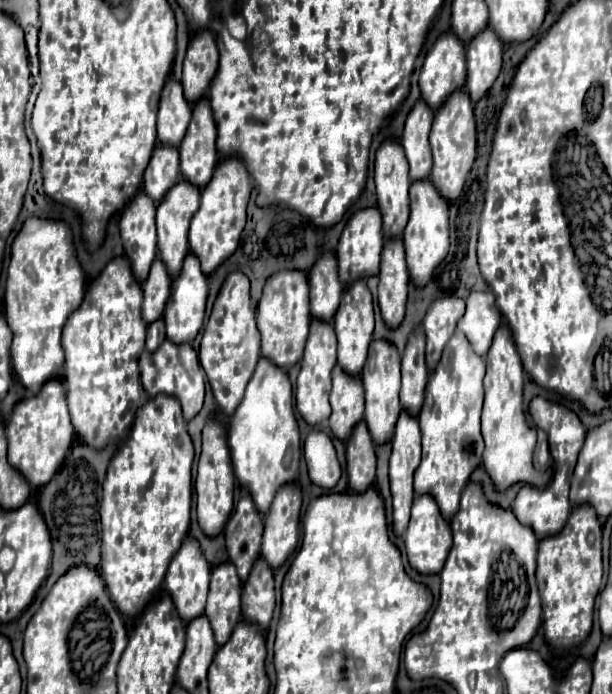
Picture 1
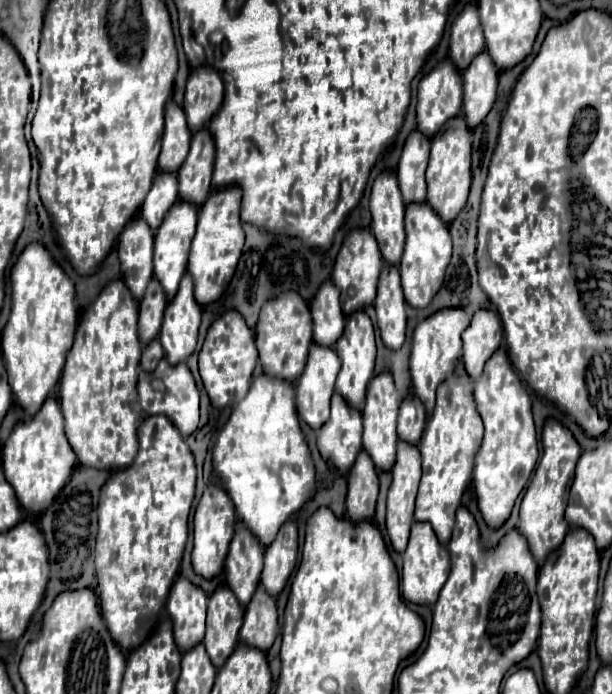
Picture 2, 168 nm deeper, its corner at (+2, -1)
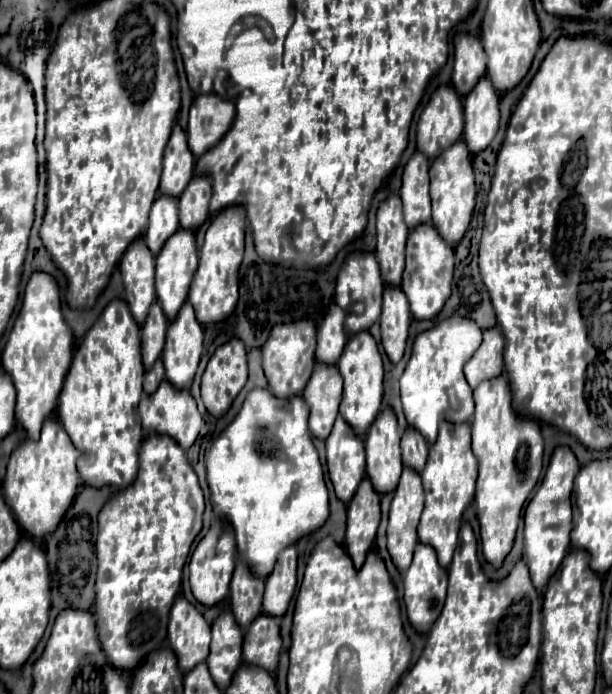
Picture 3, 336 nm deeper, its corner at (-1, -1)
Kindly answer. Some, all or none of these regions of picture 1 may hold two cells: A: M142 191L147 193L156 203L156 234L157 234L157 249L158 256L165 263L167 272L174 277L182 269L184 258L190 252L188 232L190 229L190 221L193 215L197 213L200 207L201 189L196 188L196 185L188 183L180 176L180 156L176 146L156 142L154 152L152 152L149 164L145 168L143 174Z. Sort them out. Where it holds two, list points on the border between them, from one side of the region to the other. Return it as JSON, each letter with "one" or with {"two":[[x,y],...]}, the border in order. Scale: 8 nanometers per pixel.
{"A":{"two":[[180,176],[166,191],[156,204]]}}

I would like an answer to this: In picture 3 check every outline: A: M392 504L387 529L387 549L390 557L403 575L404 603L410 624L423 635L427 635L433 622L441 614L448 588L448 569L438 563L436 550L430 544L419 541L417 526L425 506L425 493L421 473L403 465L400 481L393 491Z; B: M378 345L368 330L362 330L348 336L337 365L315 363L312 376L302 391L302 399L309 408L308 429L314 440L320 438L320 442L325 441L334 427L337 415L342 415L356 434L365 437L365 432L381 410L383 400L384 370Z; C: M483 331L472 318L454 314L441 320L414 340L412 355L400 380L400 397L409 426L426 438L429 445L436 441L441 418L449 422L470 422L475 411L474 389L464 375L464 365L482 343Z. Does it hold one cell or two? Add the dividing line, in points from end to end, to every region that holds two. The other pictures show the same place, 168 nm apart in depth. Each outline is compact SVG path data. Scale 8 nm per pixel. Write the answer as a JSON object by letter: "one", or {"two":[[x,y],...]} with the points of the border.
{"A":{"two":[[419,541],[414,546],[411,562],[403,574]]},"B":{"two":[[337,365],[336,369],[342,379],[342,391],[338,404],[339,414]]},"C":"one"}

